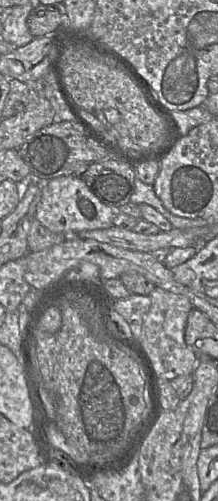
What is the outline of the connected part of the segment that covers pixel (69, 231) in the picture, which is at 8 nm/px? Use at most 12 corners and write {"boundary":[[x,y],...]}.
{"boundary":[[77,175],[48,180],[36,219],[64,235],[113,226]]}

